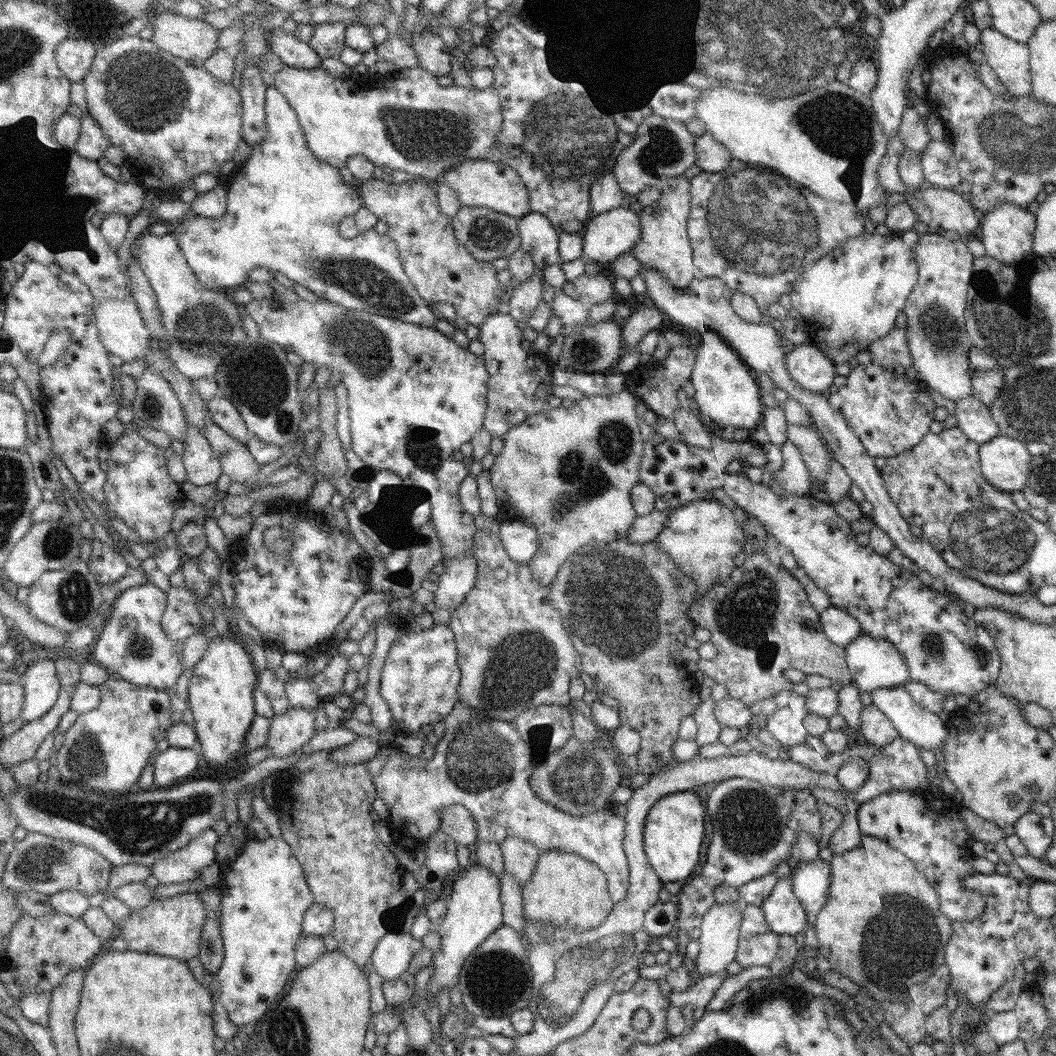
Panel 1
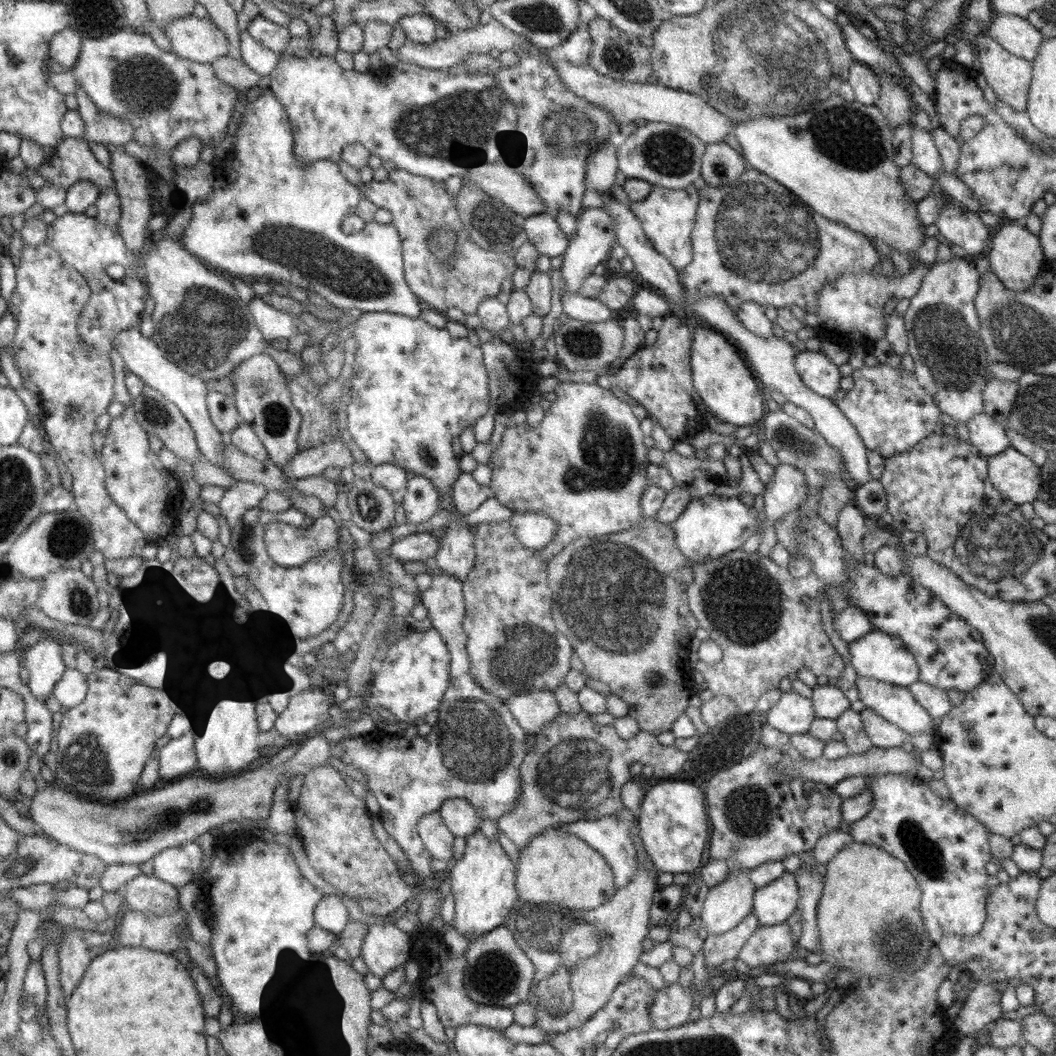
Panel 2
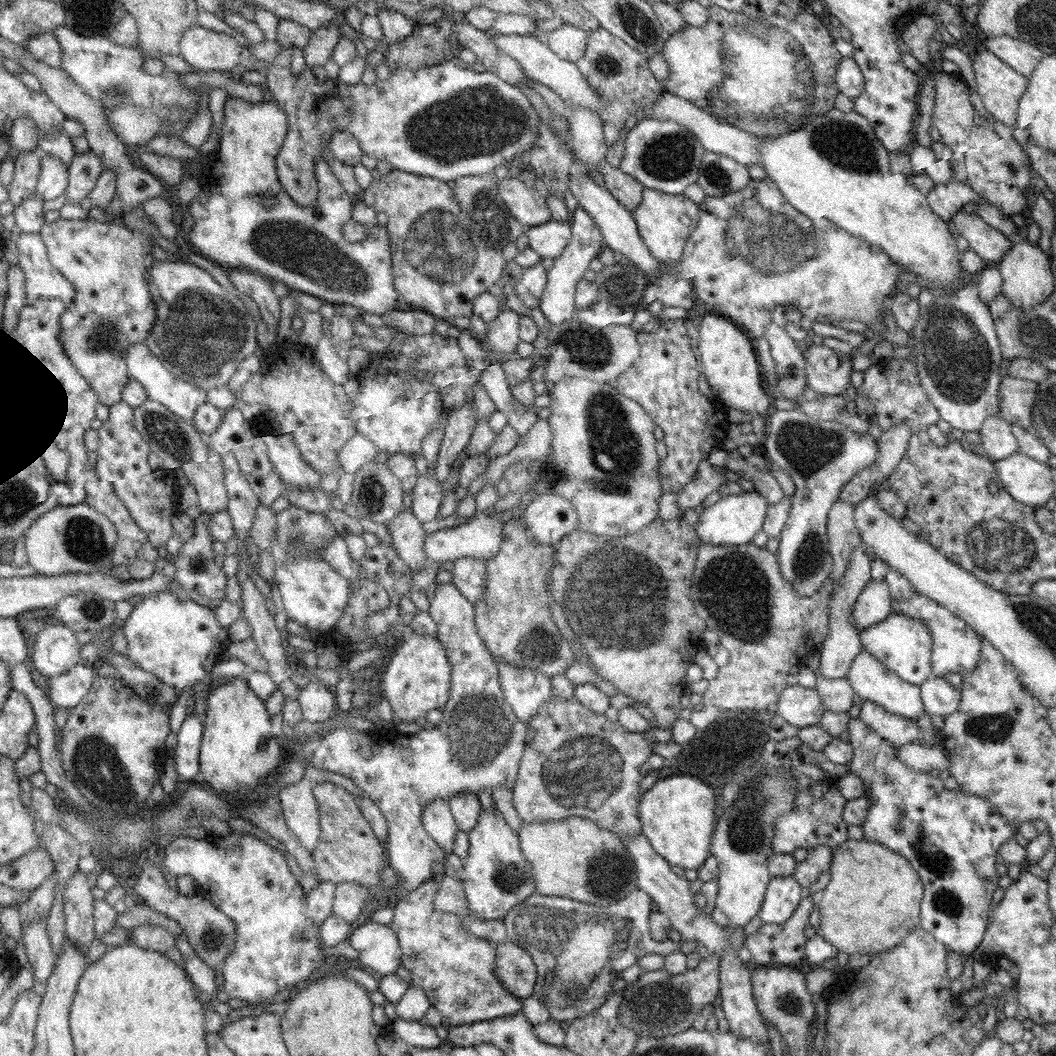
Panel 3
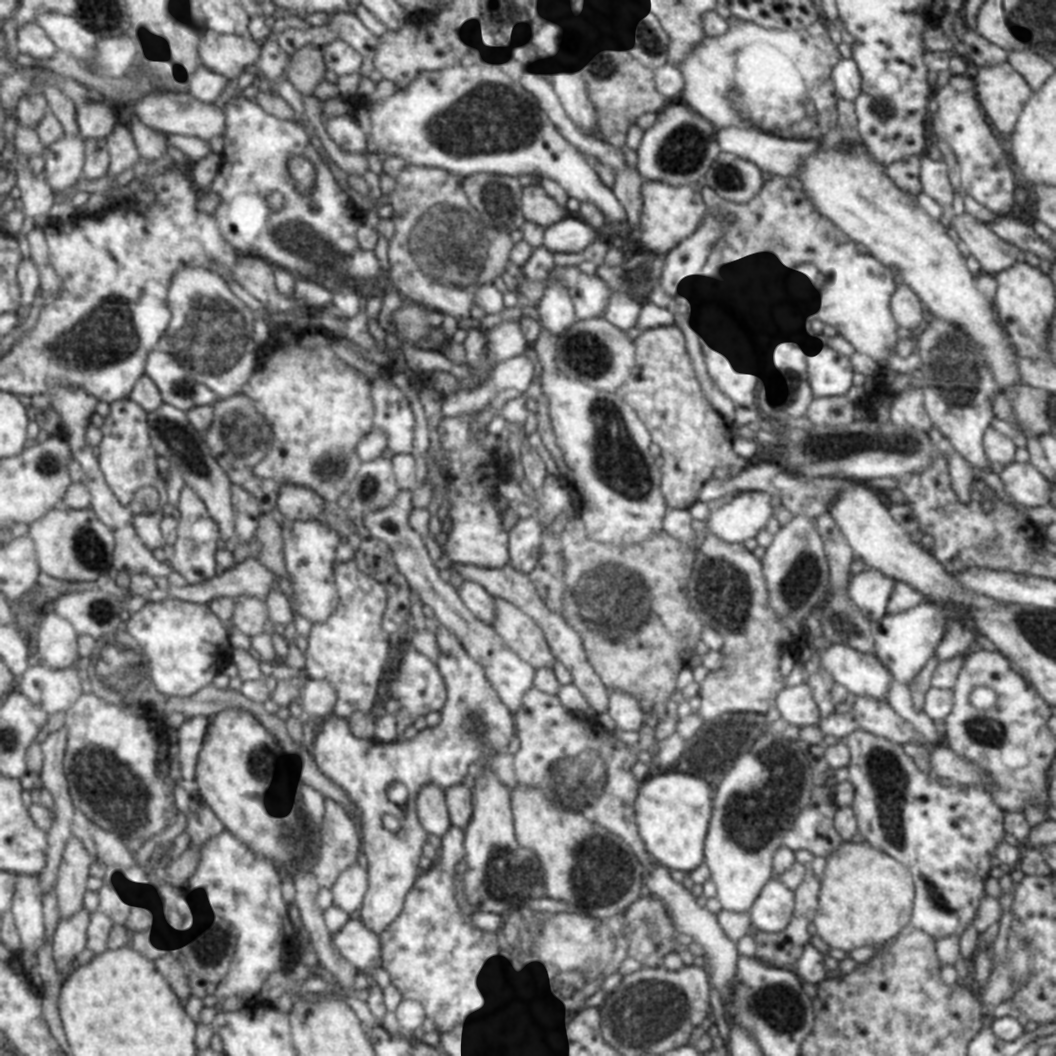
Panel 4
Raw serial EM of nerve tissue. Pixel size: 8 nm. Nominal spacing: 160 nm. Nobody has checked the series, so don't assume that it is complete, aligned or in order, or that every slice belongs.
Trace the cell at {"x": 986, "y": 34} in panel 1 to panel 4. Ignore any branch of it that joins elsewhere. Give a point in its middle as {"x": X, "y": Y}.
{"x": 1002, "y": 93}

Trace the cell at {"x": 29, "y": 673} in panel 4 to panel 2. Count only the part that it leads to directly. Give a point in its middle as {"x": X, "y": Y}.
{"x": 71, "y": 688}

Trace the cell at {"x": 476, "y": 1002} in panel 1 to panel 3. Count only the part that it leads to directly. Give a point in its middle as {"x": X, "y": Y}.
{"x": 513, "y": 968}

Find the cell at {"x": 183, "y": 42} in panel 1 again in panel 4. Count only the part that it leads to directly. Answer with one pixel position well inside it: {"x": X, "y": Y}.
{"x": 228, "y": 55}

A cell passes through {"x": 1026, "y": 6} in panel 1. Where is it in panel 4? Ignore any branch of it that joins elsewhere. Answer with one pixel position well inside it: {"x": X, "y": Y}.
{"x": 1035, "y": 70}

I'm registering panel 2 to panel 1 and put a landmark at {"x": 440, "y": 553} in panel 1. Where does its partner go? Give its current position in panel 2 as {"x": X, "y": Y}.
{"x": 438, "y": 546}

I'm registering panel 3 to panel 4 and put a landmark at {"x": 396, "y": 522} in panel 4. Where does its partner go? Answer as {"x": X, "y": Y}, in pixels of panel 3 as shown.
{"x": 401, "y": 520}

